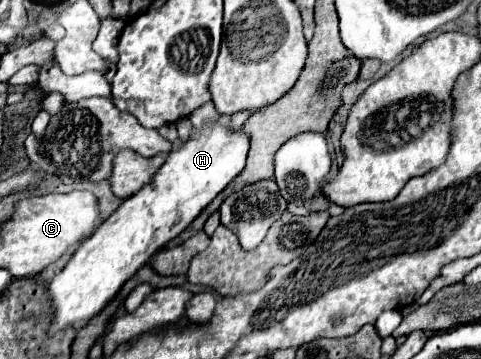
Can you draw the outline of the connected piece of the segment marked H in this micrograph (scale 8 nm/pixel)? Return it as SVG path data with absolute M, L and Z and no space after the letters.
M229 117L205 121L193 135L195 137L169 151L151 183L127 197L119 209L81 243L65 269L53 277L49 293L55 305L55 321L49 329L49 337L63 331L67 325L91 321L129 277L133 277L165 243L187 229L191 221L243 171L249 135L241 129L231 129Z

